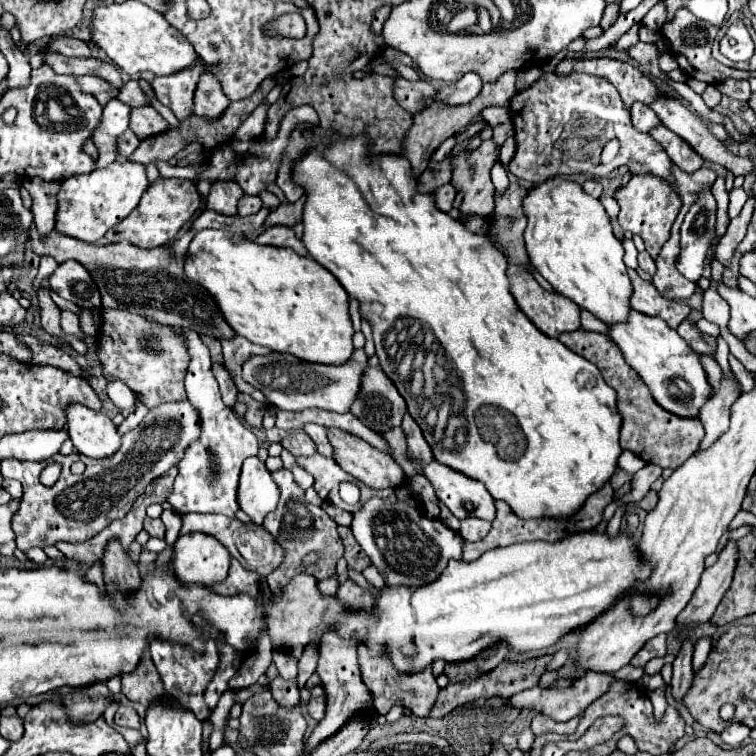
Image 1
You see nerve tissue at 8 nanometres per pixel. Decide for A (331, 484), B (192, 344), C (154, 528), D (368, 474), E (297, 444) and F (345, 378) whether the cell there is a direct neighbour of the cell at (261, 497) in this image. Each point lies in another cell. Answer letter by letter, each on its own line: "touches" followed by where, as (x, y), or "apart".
A: apart
B: touches (239, 479)
C: apart
D: apart
E: apart
F: apart

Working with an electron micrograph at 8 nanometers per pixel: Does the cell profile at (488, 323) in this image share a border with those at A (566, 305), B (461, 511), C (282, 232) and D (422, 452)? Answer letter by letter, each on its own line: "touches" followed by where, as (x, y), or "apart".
A: touches (521, 310)
B: touches (467, 476)
C: touches (304, 246)
D: touches (422, 433)

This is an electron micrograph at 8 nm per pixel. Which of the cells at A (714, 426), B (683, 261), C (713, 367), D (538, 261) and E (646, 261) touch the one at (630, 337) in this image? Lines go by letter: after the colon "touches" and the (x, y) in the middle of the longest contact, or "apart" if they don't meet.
A: touches (702, 405)
B: apart
C: touches (705, 374)
D: touches (621, 320)
E: apart

